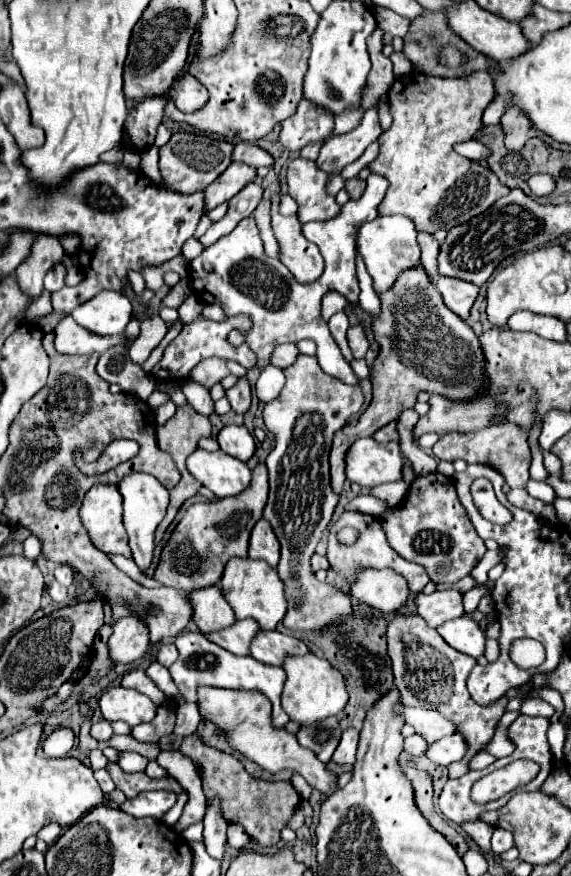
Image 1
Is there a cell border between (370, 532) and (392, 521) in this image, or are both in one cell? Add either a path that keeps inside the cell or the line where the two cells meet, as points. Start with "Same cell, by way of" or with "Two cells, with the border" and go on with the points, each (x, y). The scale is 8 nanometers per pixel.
Two cells, with the border (380, 517), (380, 524), (384, 529), (388, 544), (404, 560), (409, 560), (423, 566), (431, 581)

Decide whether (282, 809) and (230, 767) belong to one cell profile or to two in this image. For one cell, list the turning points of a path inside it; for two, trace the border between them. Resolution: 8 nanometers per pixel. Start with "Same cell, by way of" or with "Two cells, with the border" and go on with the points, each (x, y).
Same cell, by way of (257, 802)

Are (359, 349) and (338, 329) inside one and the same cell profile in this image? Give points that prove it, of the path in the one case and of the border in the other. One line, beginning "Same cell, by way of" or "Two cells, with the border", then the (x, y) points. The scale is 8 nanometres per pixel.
Two cells, with the border (352, 325), (351, 328), (347, 331), (347, 341), (350, 350), (352, 351), (353, 358)

